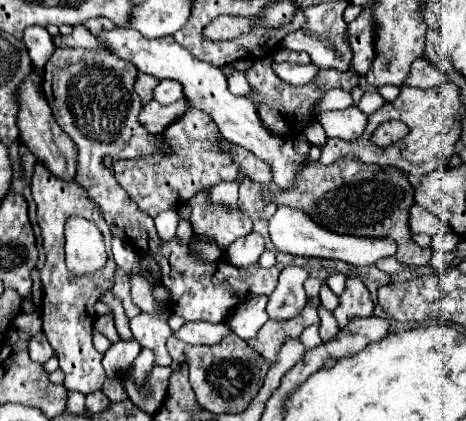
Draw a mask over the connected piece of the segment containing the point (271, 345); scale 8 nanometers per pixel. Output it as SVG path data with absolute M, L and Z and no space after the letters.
M310 298L308 300L308 306L304 308L304 312L298 316L298 318L292 318L292 320L280 320L280 322L274 322L274 320L268 320L260 330L258 330L258 336L256 340L250 340L248 344L260 352L260 356L264 356L270 364L274 364L278 360L278 354L280 354L280 348L284 346L284 342L288 338L296 338L302 334L304 328L312 326L312 324L318 324L318 308L320 300L318 298Z

